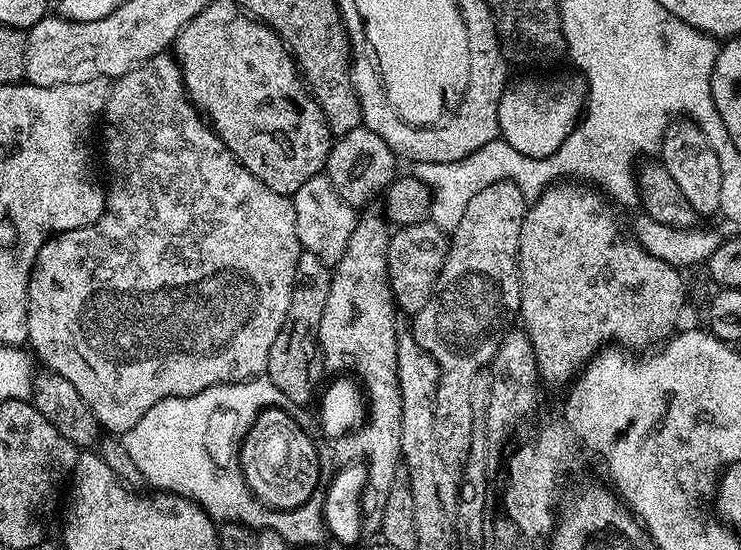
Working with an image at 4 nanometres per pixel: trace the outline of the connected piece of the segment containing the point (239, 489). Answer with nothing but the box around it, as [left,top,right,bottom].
[122,378,293,530]

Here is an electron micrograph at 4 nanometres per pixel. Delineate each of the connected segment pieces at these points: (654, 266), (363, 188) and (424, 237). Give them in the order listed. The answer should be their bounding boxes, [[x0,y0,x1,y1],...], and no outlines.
[[518,186,684,385],[326,126,398,210],[388,222,449,314]]

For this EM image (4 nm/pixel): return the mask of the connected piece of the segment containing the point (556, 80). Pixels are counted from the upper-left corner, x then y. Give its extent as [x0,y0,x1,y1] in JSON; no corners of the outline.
[498,76,586,158]

